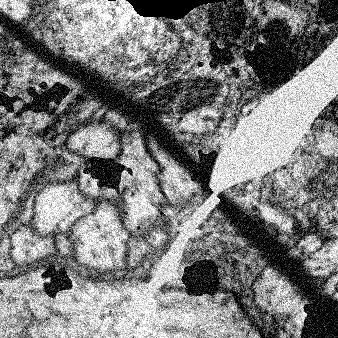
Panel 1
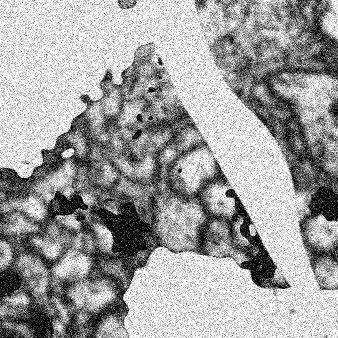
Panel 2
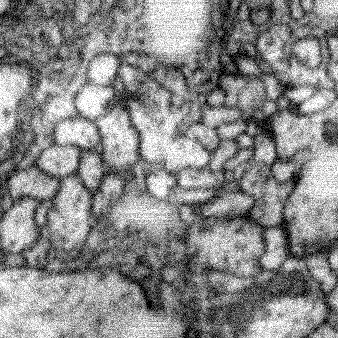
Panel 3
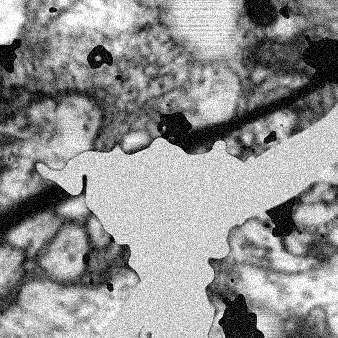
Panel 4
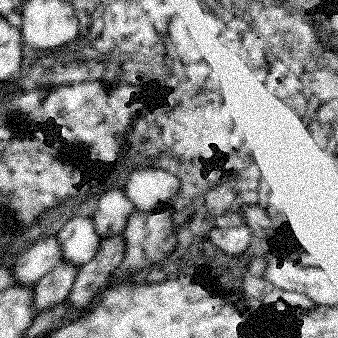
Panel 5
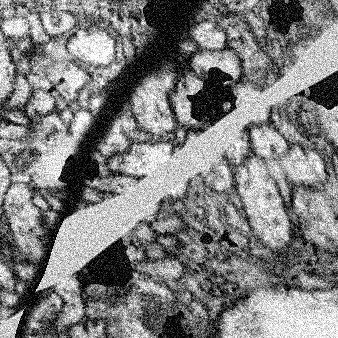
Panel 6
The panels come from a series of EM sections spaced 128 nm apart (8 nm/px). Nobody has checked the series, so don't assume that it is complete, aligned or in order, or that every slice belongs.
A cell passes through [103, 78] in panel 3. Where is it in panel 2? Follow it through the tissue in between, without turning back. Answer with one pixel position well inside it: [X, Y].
[201, 164]

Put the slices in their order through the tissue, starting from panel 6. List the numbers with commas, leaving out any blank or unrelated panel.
6, 3, 1, 4, 2, 5

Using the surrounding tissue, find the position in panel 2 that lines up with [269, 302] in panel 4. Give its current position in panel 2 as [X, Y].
[110, 307]

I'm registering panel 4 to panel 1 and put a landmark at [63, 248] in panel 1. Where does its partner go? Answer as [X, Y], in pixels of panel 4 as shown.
[39, 248]

